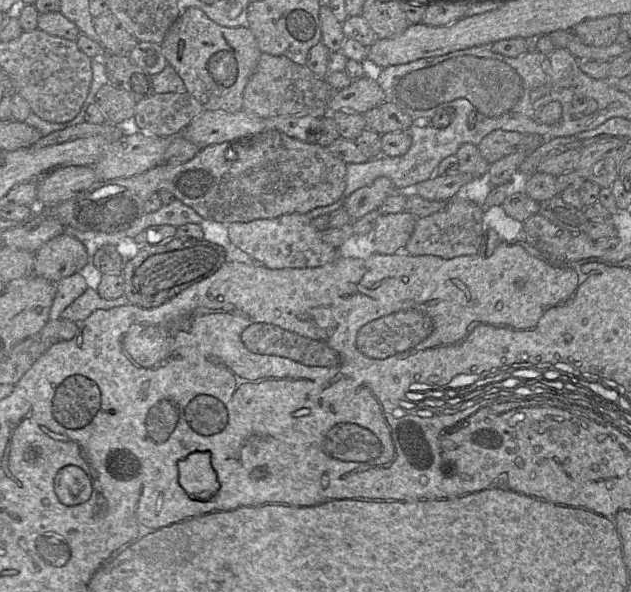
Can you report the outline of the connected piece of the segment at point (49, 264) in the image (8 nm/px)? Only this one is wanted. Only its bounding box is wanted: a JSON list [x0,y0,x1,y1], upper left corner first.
[34,233,89,282]

